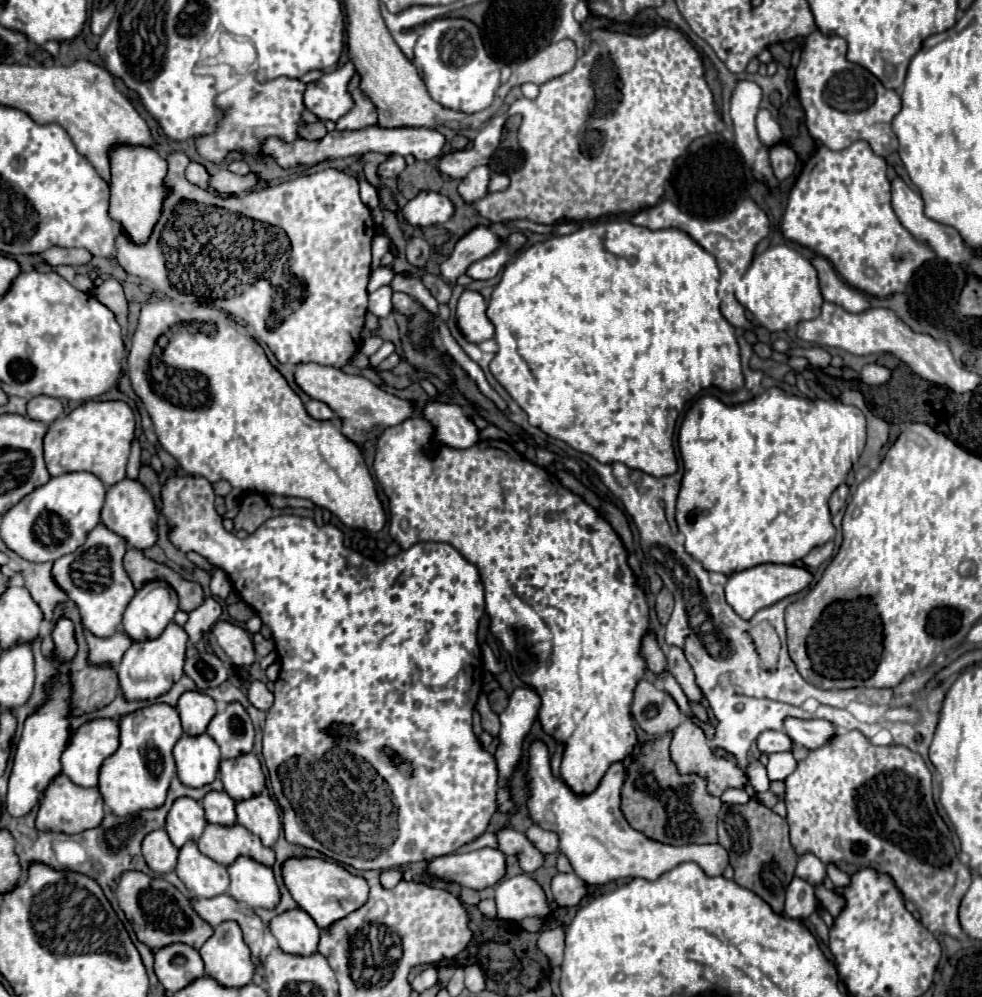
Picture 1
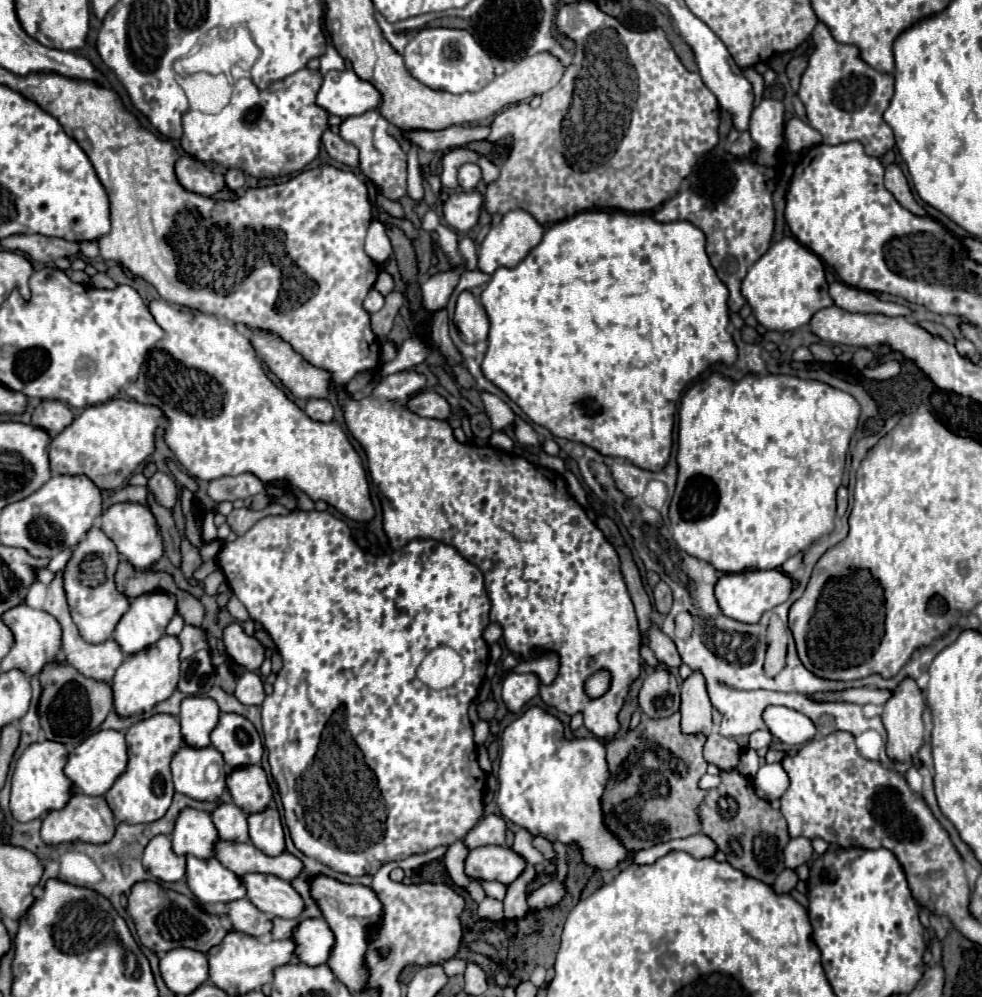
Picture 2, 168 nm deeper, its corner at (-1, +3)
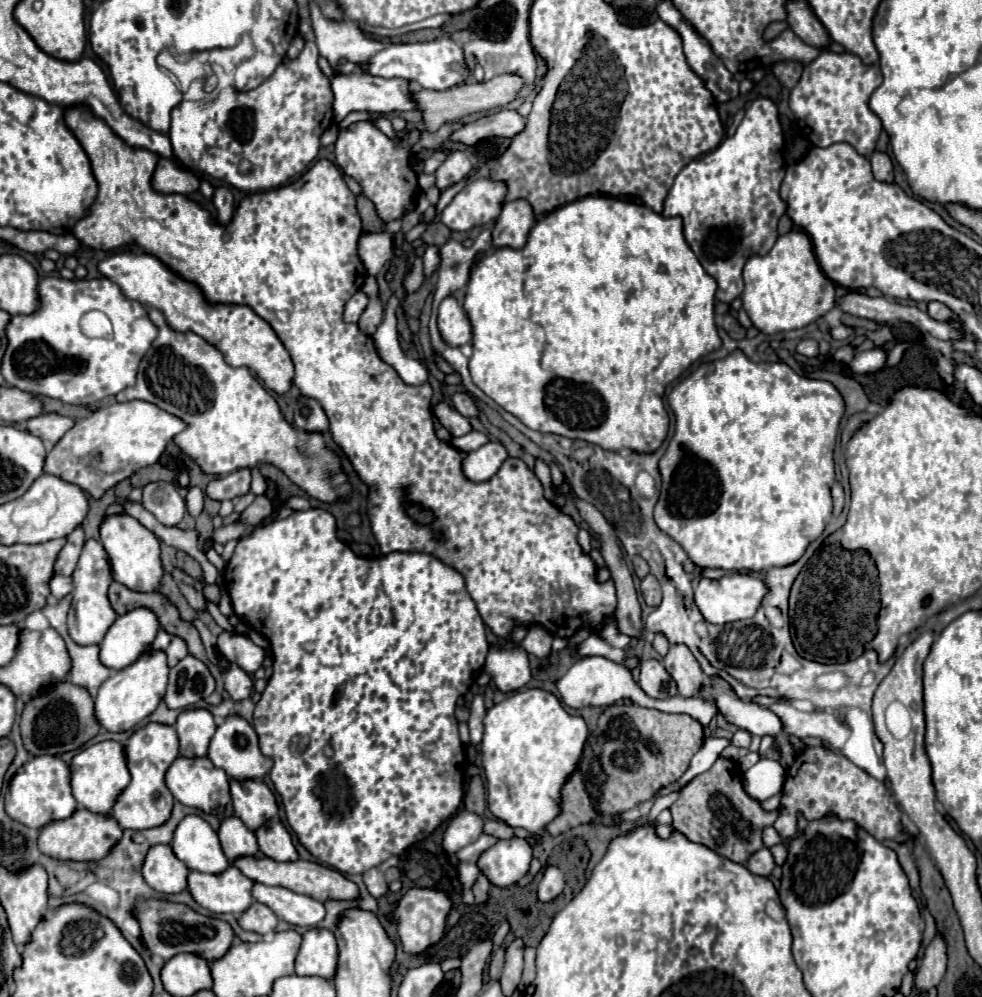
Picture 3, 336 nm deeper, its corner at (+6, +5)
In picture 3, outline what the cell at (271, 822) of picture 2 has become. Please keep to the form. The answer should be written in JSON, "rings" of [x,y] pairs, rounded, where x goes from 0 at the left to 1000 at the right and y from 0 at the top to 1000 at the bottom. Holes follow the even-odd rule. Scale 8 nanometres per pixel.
{"rings":[[[283,819],[275,821],[267,829],[263,829],[259,836],[261,836],[261,842],[263,842],[265,854],[271,860],[275,860],[279,864],[299,864],[299,862],[303,862],[303,856],[297,848],[295,836],[291,834],[291,829],[285,825]]]}

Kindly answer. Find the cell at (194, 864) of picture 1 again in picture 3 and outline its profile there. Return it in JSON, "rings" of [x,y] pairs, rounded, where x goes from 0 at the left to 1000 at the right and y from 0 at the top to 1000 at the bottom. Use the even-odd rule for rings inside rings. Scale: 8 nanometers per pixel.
{"rings":[[[232,870],[228,876],[191,876],[191,894],[200,906],[216,916],[246,916],[257,906],[257,888],[240,870]]]}

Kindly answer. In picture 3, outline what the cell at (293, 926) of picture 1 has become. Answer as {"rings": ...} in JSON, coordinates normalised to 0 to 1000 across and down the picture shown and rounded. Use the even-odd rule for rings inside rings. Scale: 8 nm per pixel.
{"rings":[[[314,932],[308,938],[308,948],[301,960],[303,978],[324,978],[338,984],[342,974],[342,942],[334,932]]]}

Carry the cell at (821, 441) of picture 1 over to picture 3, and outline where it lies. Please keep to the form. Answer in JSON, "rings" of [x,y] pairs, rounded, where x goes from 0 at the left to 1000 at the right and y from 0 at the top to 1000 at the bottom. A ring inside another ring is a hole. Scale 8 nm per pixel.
{"rings":[[[756,352],[743,354],[739,360],[715,364],[709,372],[705,372],[699,380],[695,380],[680,396],[680,406],[688,416],[688,434],[682,440],[682,452],[678,450],[676,458],[672,460],[672,474],[674,474],[674,490],[672,501],[666,511],[668,527],[684,539],[701,559],[713,571],[739,571],[739,573],[776,573],[784,569],[796,569],[809,565],[817,559],[821,549],[839,533],[843,521],[847,519],[847,498],[845,488],[849,486],[849,446],[855,428],[855,420],[859,418],[862,404],[855,392],[843,382],[831,382],[823,378],[811,376],[798,364],[766,364]]]}

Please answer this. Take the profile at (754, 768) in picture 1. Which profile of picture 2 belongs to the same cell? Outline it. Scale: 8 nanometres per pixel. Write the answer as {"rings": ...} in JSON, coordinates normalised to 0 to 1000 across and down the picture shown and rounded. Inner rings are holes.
{"rings":[[[759,751],[757,757],[755,757],[755,763],[753,763],[751,773],[755,777],[759,777],[761,781],[767,781],[769,775],[771,775],[771,771],[773,771],[773,759],[771,759],[769,751]]]}

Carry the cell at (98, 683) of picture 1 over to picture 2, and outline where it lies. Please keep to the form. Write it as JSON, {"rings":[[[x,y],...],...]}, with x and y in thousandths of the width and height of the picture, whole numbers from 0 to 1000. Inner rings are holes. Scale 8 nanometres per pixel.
{"rings":[[[52,665],[52,669],[42,673],[40,683],[42,701],[38,715],[46,741],[50,743],[78,749],[101,731],[101,727],[115,711],[113,689],[109,685],[97,685],[97,681],[85,681],[85,677],[80,677],[80,673],[74,669],[68,669],[68,665]]]}

